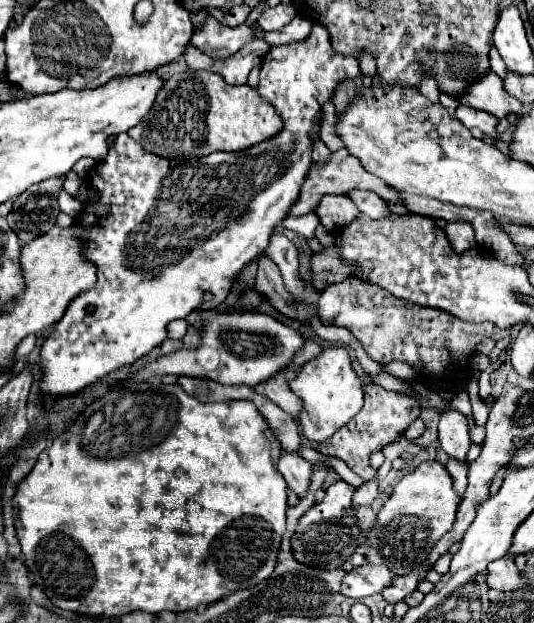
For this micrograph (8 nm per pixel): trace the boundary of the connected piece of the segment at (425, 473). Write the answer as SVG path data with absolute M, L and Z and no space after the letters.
M422 462L392 488L390 498L376 514L372 530L362 536L362 544L368 546L364 554L366 562L384 564L392 568L396 576L416 572L418 564L422 564L428 556L432 544L452 530L458 504L460 496L452 490L452 478L448 470L438 462Z

